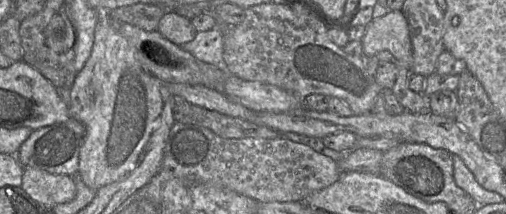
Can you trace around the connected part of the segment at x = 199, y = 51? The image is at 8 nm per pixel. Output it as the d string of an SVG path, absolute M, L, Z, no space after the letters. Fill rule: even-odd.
M218 27L197 32L192 41L182 44L180 47L196 59L211 64L223 72L229 72L223 58L223 32Z

